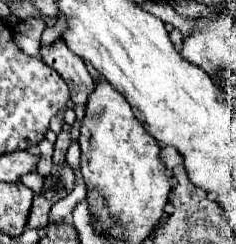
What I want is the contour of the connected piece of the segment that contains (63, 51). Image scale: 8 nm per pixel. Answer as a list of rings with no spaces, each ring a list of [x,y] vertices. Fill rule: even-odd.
[[[61,39],[55,41],[51,49],[41,49],[41,57],[67,81],[71,89],[71,101],[75,105],[85,105],[91,89],[95,87],[95,81],[91,79],[85,61],[79,55],[75,55]]]

